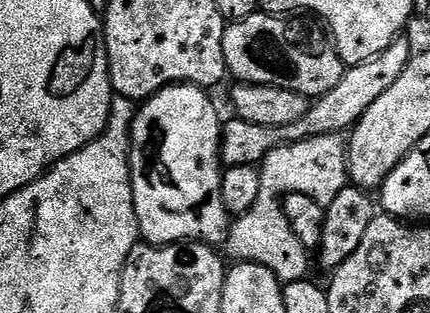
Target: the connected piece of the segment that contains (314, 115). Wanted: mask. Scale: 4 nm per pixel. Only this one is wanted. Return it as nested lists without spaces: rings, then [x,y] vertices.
[[[400,36],[392,44],[388,44],[388,48],[384,48],[384,52],[372,56],[372,60],[364,60],[360,64],[343,69],[340,84],[336,84],[336,88],[332,88],[313,104],[307,105],[304,116],[300,120],[296,120],[296,124],[261,126],[237,116],[231,117],[231,122],[227,121],[222,127],[223,163],[226,166],[258,166],[266,159],[268,152],[272,152],[278,146],[287,146],[290,142],[299,142],[324,134],[342,134],[349,131],[364,116],[364,112],[368,112],[368,108],[372,108],[372,104],[376,104],[376,100],[380,100],[380,96],[384,96],[384,92],[388,92],[388,88],[392,88],[392,84],[396,84],[396,80],[400,80],[400,72],[404,72],[404,68],[408,68],[411,57],[412,49],[410,50],[409,40],[406,39],[406,36]]]

